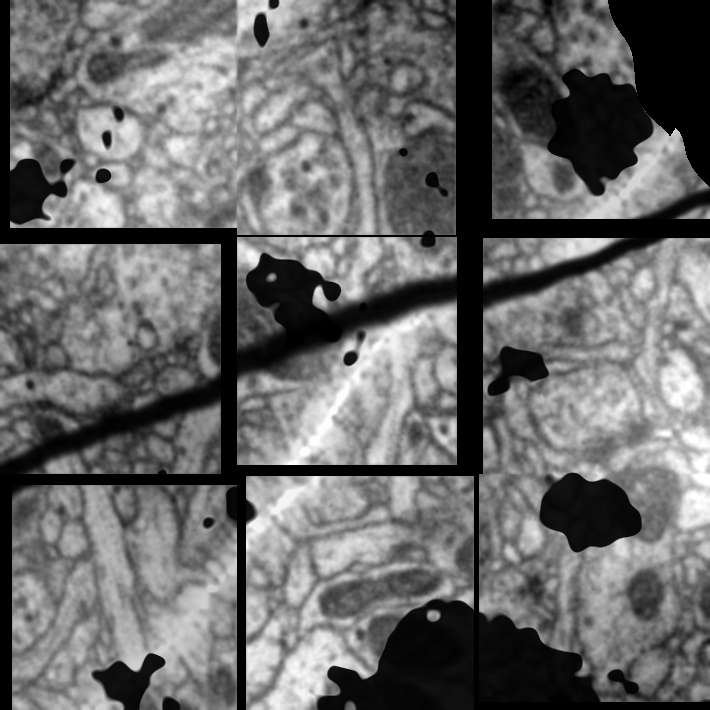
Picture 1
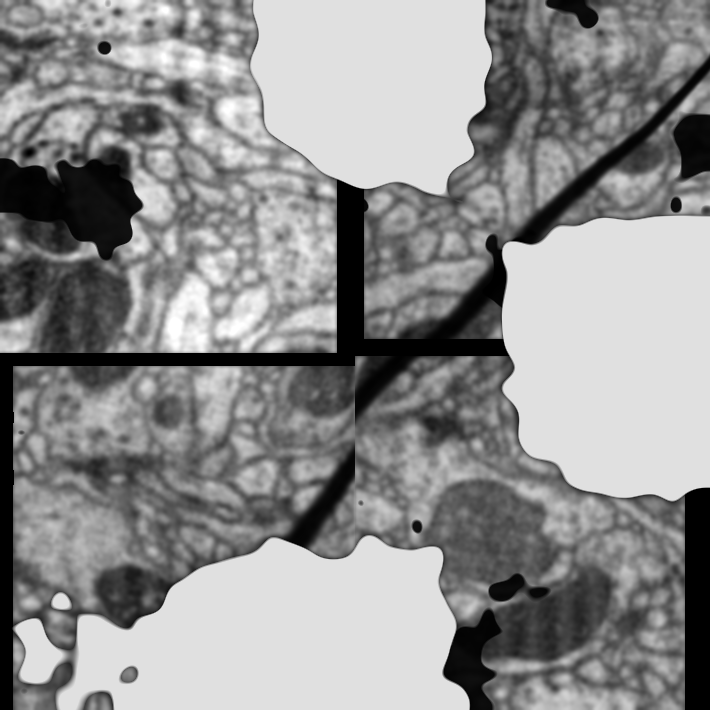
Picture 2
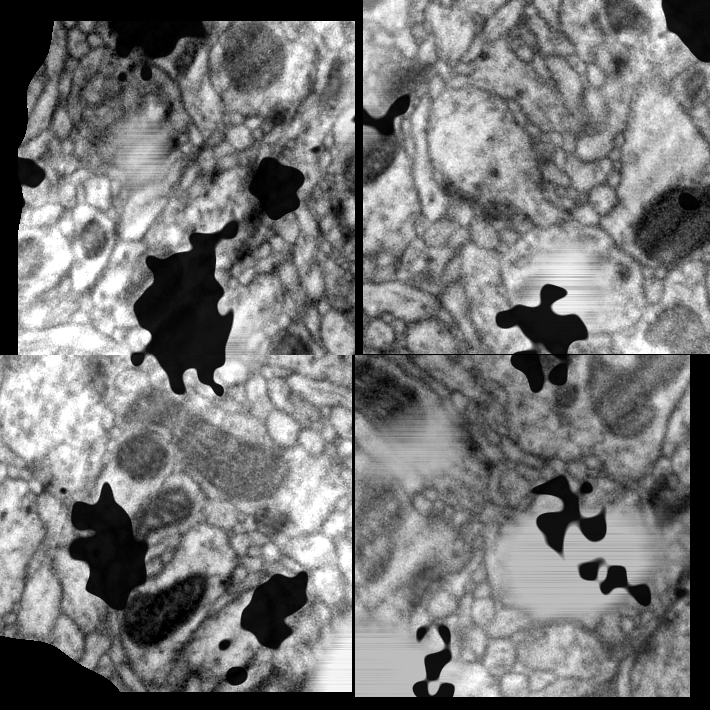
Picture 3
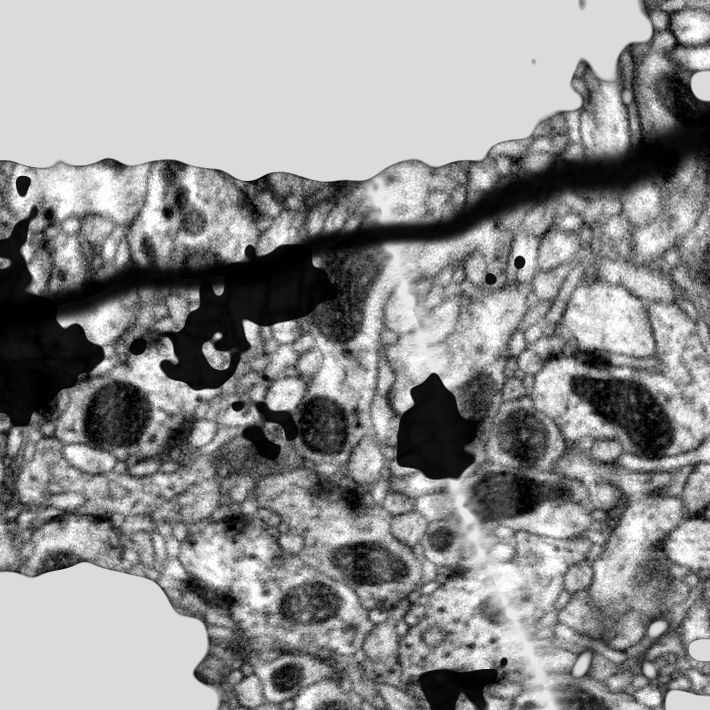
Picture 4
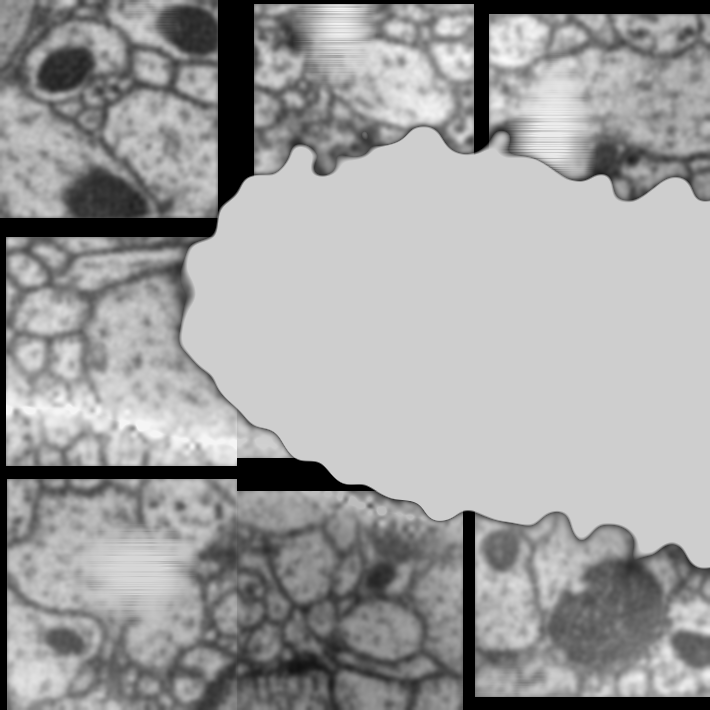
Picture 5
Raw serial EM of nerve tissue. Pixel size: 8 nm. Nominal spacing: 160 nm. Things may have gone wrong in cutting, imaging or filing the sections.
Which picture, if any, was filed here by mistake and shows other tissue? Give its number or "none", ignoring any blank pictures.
5

